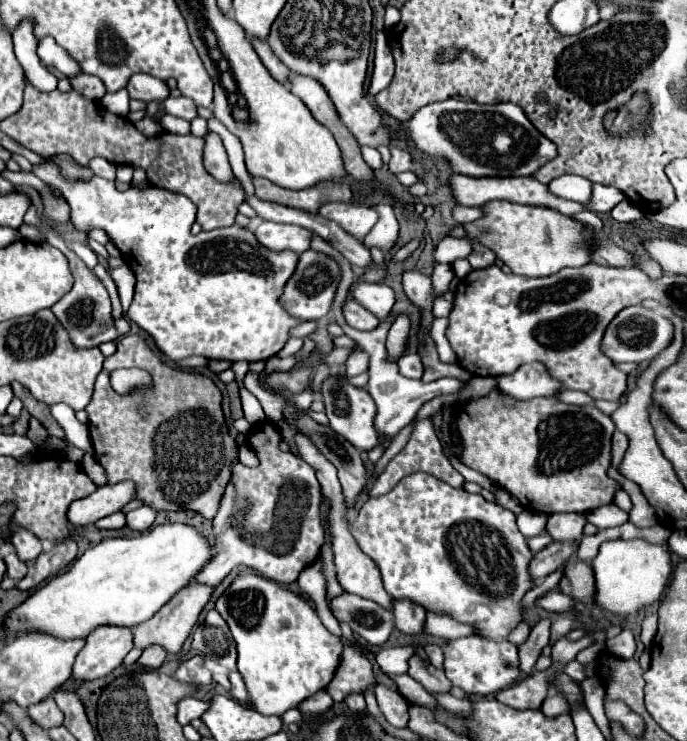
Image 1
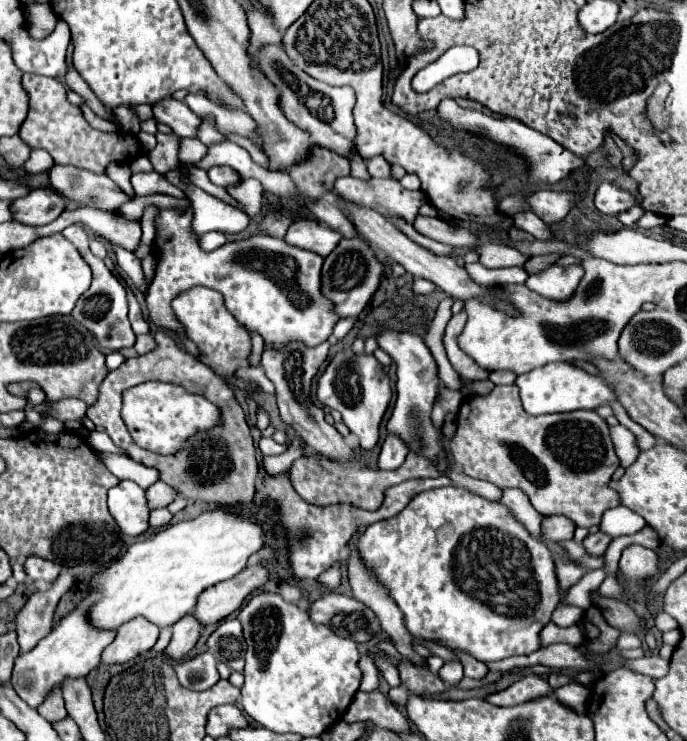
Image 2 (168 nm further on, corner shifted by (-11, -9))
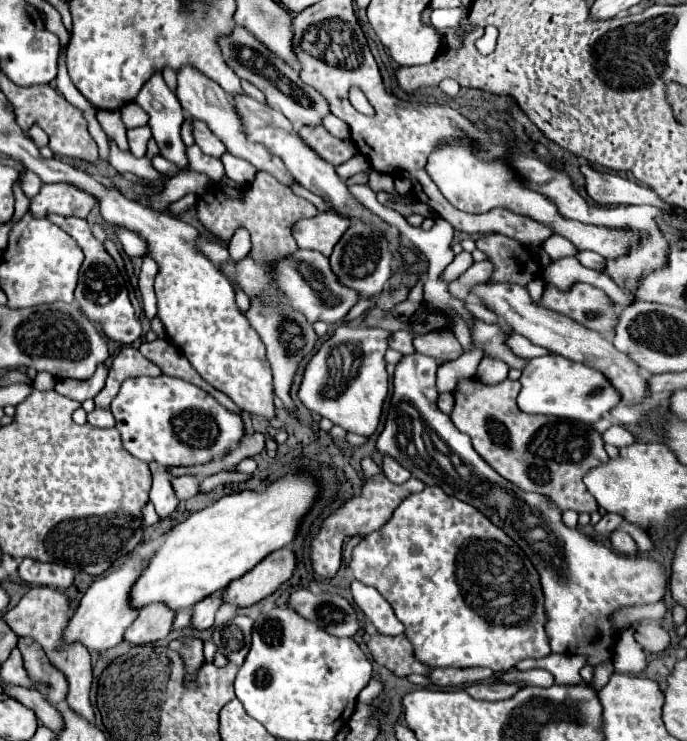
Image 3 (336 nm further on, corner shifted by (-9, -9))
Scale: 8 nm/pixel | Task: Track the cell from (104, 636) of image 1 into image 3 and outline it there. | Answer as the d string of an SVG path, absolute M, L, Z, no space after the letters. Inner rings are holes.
M146 605L140 609L136 621L126 629L124 639L134 645L160 641L172 631L174 615L176 613L168 605Z

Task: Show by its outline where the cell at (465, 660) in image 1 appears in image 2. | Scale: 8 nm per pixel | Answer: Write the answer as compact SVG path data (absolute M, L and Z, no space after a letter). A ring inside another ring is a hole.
M448 661L448 663L444 663L444 667L440 669L440 677L446 681L446 683L450 683L450 685L454 685L454 683L458 683L460 679L462 679L462 665L458 663L458 661Z

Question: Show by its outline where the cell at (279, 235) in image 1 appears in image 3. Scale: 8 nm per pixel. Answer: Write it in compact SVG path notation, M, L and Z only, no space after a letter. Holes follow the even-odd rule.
M330 211L330 213L318 213L316 217L298 221L292 231L300 249L314 249L330 257L336 241L344 235L348 227L350 227L348 217Z

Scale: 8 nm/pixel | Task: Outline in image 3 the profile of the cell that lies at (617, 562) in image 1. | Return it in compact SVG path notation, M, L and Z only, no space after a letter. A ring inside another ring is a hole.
M616 529L614 533L610 533L608 539L610 539L612 547L614 547L618 553L636 553L636 543L634 543L634 539L632 539L626 531Z

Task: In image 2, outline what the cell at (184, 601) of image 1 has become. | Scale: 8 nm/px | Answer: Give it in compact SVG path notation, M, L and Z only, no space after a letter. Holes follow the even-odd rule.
M260 565L246 567L236 577L222 581L220 585L208 587L198 597L196 609L192 613L196 613L196 617L200 617L200 621L204 621L204 627L220 623L224 617L238 611L242 607L244 599L256 587L260 587L266 579L268 579L268 571L264 567L260 567Z

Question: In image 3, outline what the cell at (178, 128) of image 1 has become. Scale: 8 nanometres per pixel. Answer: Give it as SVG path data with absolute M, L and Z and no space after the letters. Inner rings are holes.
M136 127L136 129L128 129L128 143L130 143L130 153L134 157L141 158L145 156L148 139L152 137L150 127Z

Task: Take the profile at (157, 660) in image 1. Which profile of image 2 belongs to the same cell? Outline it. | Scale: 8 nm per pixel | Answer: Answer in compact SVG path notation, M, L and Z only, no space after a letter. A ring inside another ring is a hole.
M184 615L176 625L174 625L174 633L172 639L168 643L168 647L164 649L164 655L168 659L182 659L196 643L196 639L200 637L200 623L192 617L192 615Z

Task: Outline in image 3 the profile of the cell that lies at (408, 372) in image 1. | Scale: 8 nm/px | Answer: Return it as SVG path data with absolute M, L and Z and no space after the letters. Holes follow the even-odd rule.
M420 353L402 357L396 365L392 405L376 449L382 455L394 457L424 485L436 485L480 509L530 557L544 591L546 633L552 653L584 655L592 667L610 661L616 647L616 635L610 623L612 613L622 607L662 601L668 591L664 565L648 555L616 555L602 541L566 527L562 523L562 511L546 495L522 491L498 475L474 451L470 437L460 433L450 421L450 415L438 409L436 369L438 363L432 357Z

